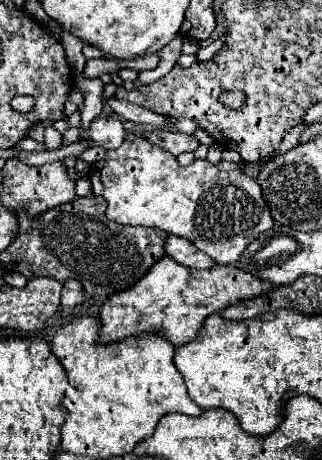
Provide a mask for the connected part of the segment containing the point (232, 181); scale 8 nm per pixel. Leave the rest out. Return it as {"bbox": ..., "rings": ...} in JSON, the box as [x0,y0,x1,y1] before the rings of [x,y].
{"bbox":[88,134,274,264],"rings":[[[126,134],[124,142],[116,150],[108,150],[106,156],[92,164],[88,170],[92,192],[96,196],[106,198],[108,220],[128,226],[150,226],[164,230],[168,234],[186,238],[192,242],[200,252],[208,254],[218,264],[236,264],[242,250],[262,232],[274,226],[270,210],[262,198],[260,184],[238,170],[224,172],[218,166],[210,164],[208,160],[194,160],[190,166],[182,168],[176,162],[176,156],[168,154],[166,150],[152,146],[140,134]]]}

